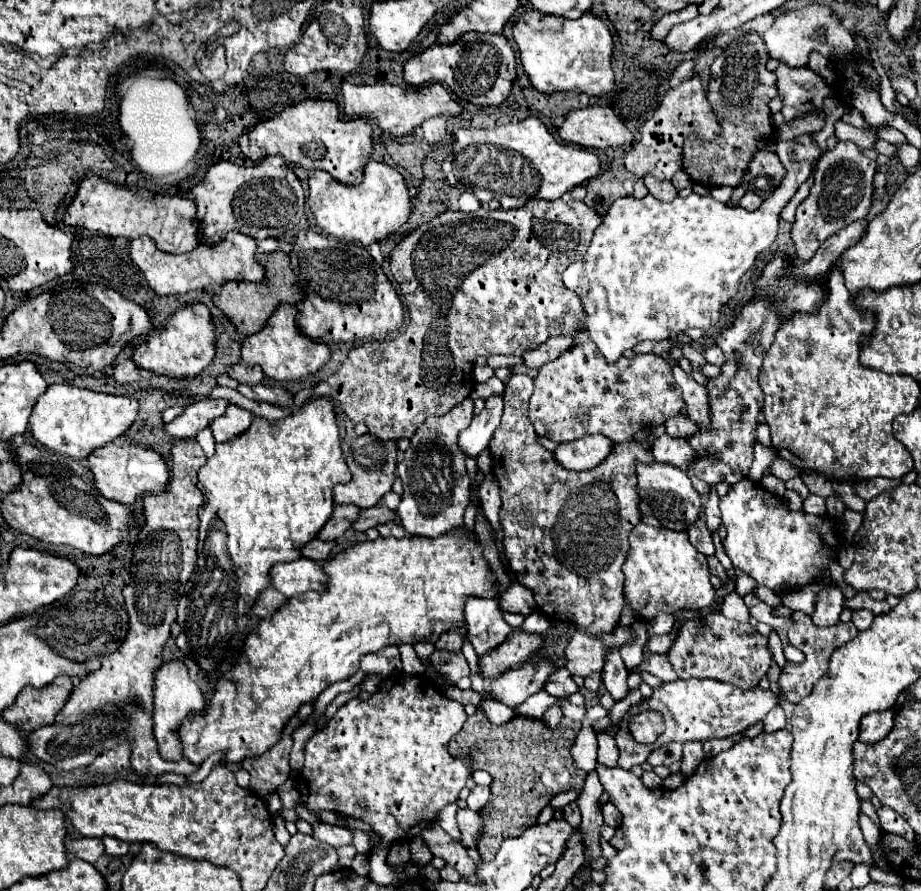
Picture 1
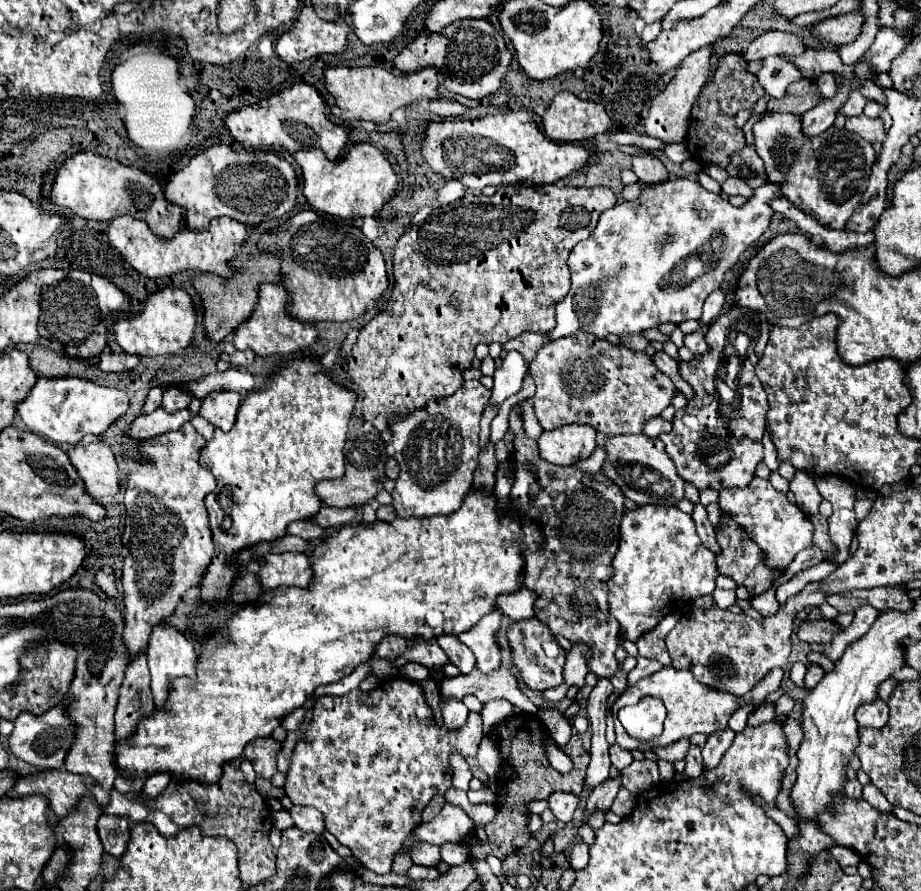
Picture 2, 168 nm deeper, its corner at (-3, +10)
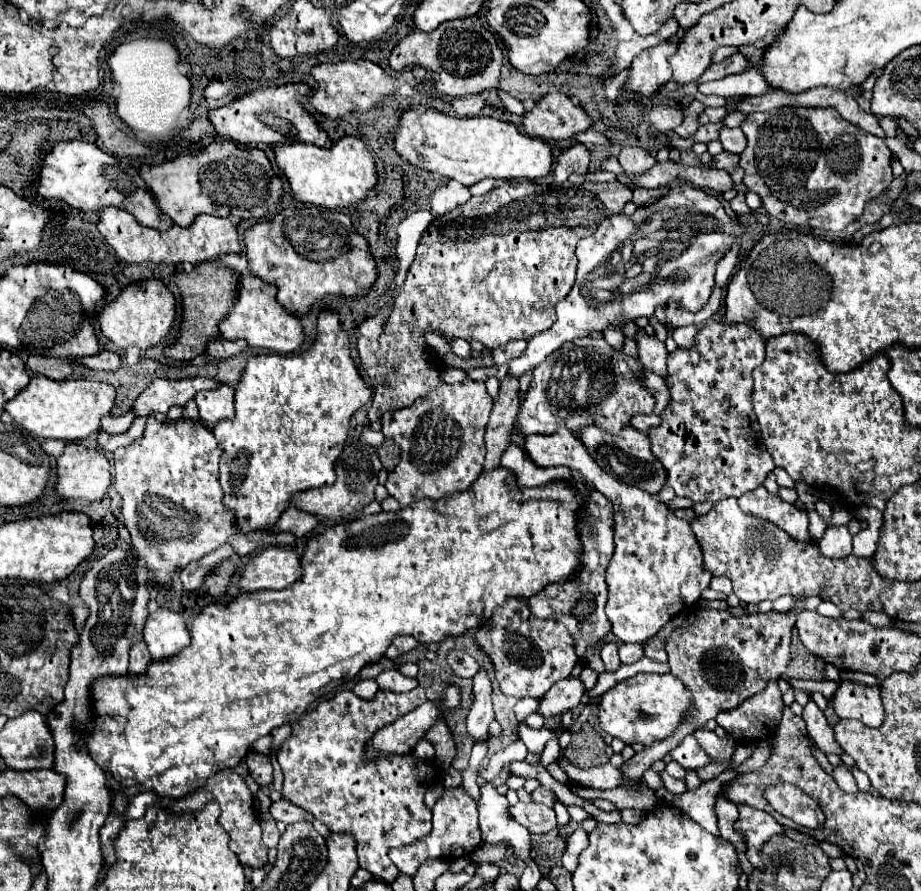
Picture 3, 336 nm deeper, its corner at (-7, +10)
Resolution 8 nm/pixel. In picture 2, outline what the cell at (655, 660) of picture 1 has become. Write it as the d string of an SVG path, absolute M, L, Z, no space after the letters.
M681 612L667 614L667 618L663 618L663 622L659 622L659 626L655 626L655 630L649 630L647 634L643 634L643 638L637 640L639 656L657 660L663 666L671 666L671 658L669 658L669 652L665 646L665 634L677 624L679 618L681 618Z

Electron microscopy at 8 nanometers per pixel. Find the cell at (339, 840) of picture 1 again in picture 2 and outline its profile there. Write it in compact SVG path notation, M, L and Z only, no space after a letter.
M293 806L289 812L291 812L293 820L295 820L295 826L301 828L303 832L323 834L323 832L327 830L327 828L325 828L325 818L323 818L323 814L319 814L319 810L315 810L315 808Z

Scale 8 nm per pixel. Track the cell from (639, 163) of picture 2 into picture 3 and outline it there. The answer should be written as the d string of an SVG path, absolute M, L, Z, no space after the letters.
M635 146L623 148L617 160L627 174L643 174L643 170L649 170L657 162L645 148L635 148Z

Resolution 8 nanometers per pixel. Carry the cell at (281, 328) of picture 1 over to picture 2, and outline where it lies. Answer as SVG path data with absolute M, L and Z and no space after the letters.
M263 284L259 290L259 302L243 326L237 328L235 332L235 346L237 350L253 350L257 356L271 356L271 354L291 354L291 352L301 352L309 348L317 340L317 330L311 322L299 322L289 316L287 312L287 300L289 294L283 286L275 284Z

